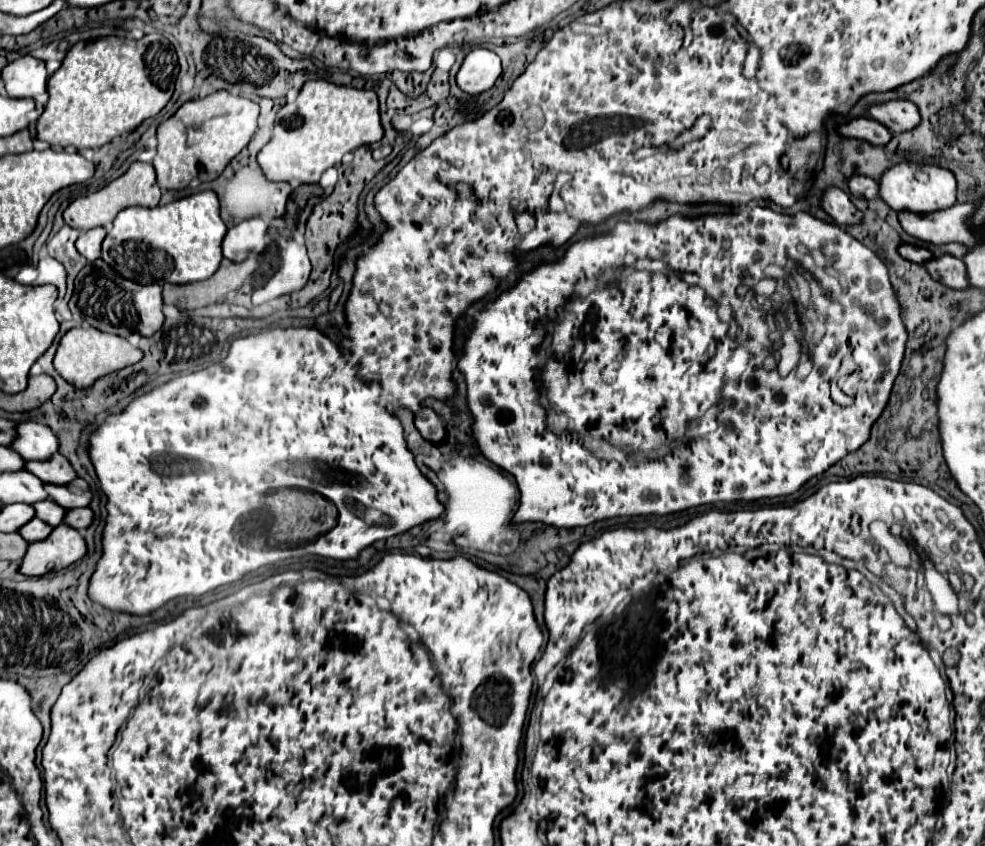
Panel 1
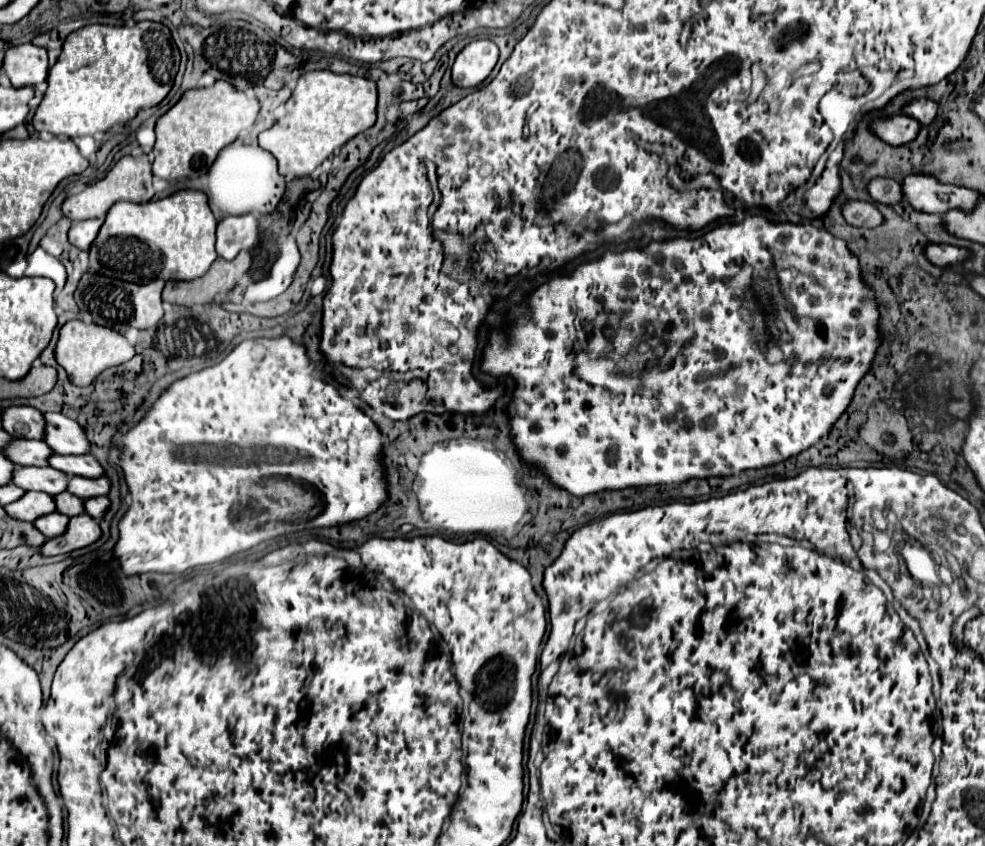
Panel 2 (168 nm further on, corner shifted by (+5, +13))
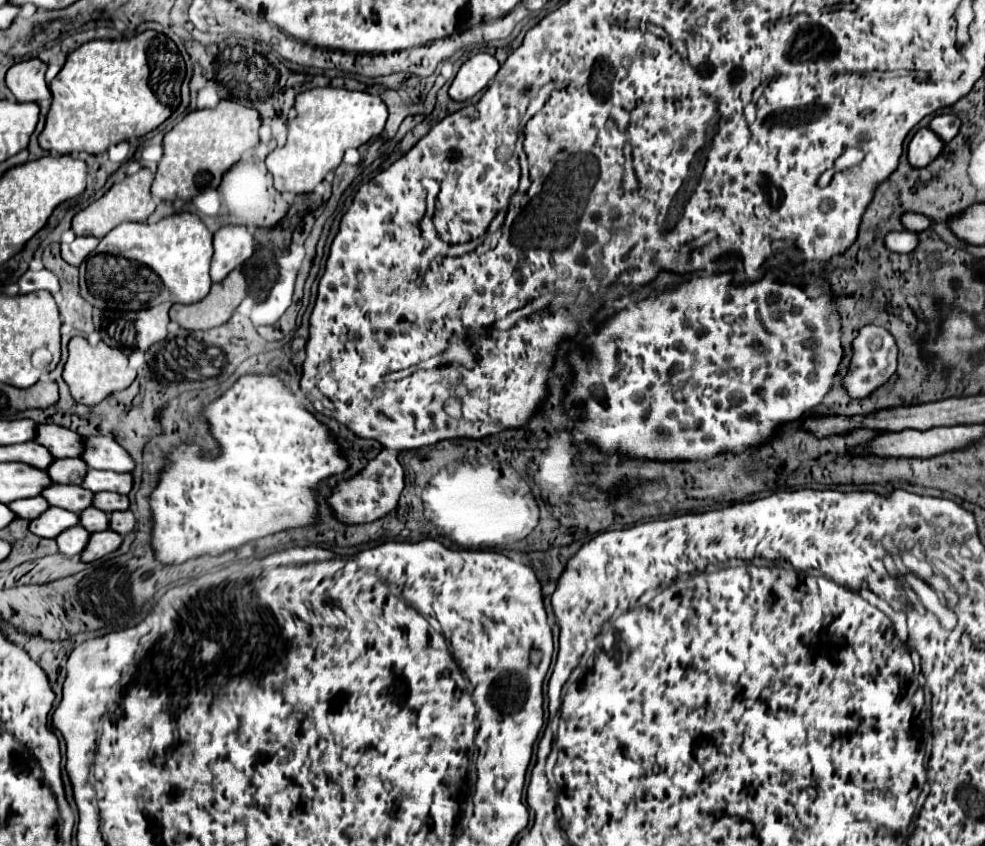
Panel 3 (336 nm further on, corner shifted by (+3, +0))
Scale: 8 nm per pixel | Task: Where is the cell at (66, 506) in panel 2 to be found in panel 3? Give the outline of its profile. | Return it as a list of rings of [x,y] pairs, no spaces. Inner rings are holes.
[[[91,506],[89,510],[83,510],[79,516],[81,516],[81,526],[87,528],[91,534],[109,530],[109,514],[107,512],[101,512]]]

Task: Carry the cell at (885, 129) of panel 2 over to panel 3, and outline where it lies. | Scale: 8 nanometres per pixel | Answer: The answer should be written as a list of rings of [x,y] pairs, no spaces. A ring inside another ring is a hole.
[[[917,130],[909,144],[909,164],[915,168],[925,168],[943,152],[943,146],[945,142],[941,142],[941,138],[933,130]]]

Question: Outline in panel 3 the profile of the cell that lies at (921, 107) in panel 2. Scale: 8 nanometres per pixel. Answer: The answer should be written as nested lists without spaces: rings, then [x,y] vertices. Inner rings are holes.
[[[941,114],[941,116],[935,116],[935,118],[931,120],[929,128],[931,128],[943,142],[949,142],[949,140],[953,140],[953,138],[959,134],[961,120],[959,120],[955,114]]]

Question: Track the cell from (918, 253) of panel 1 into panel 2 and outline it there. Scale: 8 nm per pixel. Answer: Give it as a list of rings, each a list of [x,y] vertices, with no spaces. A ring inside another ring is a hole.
[[[929,243],[923,253],[937,267],[957,265],[969,255],[965,249],[959,249],[959,247],[953,247],[953,245],[939,245],[939,243]]]

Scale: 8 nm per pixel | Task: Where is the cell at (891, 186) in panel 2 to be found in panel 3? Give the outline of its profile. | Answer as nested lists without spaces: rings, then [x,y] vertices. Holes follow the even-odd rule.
[[[905,214],[901,222],[911,232],[925,232],[925,230],[929,230],[933,226],[933,218],[921,216],[921,214]]]

